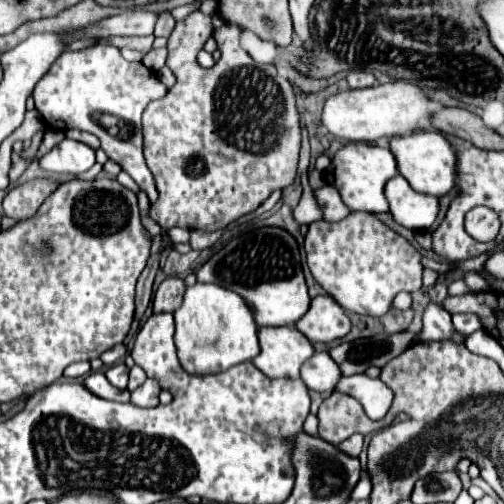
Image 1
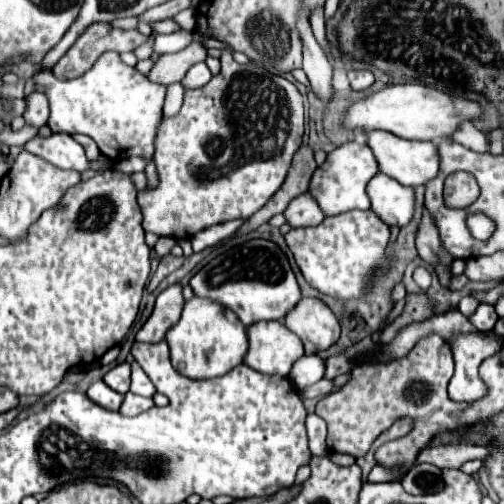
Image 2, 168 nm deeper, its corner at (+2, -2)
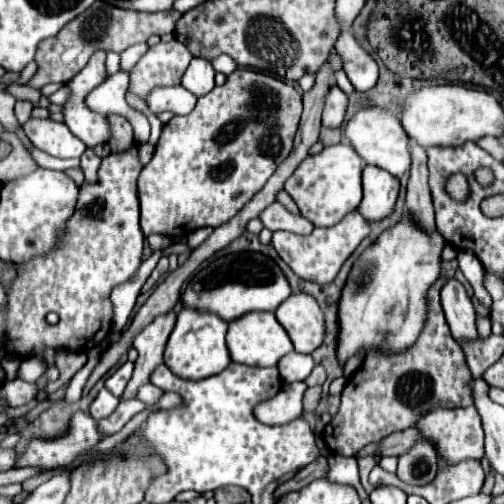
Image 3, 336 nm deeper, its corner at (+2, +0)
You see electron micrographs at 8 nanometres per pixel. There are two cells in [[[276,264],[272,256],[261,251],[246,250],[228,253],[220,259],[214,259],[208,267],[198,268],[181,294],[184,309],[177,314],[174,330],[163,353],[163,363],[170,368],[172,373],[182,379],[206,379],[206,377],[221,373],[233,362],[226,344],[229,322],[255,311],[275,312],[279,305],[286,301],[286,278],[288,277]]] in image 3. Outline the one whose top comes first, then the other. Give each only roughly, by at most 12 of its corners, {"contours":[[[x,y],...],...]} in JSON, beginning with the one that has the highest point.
{"contours":[[[261,251],[228,253],[198,268],[184,308],[228,322],[275,312],[286,278]],[[184,308],[163,353],[182,379],[224,371],[229,322]]]}

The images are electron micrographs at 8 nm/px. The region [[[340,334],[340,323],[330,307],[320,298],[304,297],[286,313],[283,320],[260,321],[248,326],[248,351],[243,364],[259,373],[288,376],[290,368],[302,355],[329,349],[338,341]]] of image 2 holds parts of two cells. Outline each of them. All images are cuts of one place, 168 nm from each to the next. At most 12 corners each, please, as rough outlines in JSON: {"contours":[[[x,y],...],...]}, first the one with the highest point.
{"contours":[[[320,298],[300,299],[283,323],[305,354],[329,349],[341,334]],[[283,320],[246,329],[243,364],[288,376],[305,354]]]}

